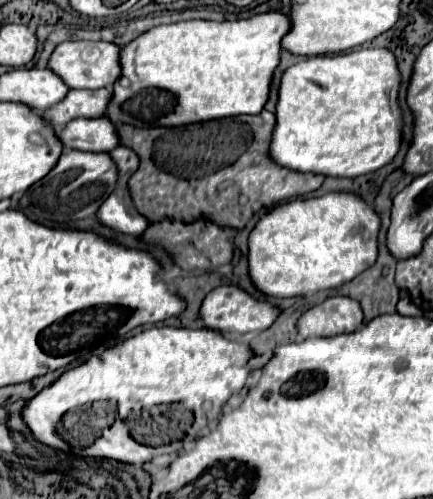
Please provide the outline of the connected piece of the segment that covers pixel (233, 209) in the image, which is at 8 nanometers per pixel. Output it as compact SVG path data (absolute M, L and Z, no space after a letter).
M263 110L261 114L257 116L233 116L233 118L221 118L221 120L209 120L209 122L201 122L201 124L187 124L187 126L177 126L177 128L135 128L131 124L123 124L119 126L119 134L123 136L123 146L129 146L133 148L139 158L141 158L141 166L139 170L131 176L129 180L129 188L131 188L131 196L133 196L133 202L137 206L137 210L141 214L145 214L149 218L149 222L161 222L163 218L175 218L175 220L183 220L183 222L191 222L193 218L199 218L199 216L209 216L213 222L217 224L225 224L225 226L233 226L233 228L243 228L245 222L251 220L251 216L255 216L261 208L271 208L283 200L289 200L293 196L303 196L303 194L309 194L309 192L315 192L325 176L323 174L303 174L303 172L295 172L295 170L287 170L279 164L273 164L271 160L271 154L269 154L269 146L271 146L271 138L273 138L273 130L275 130L275 114L273 112L267 112Z

